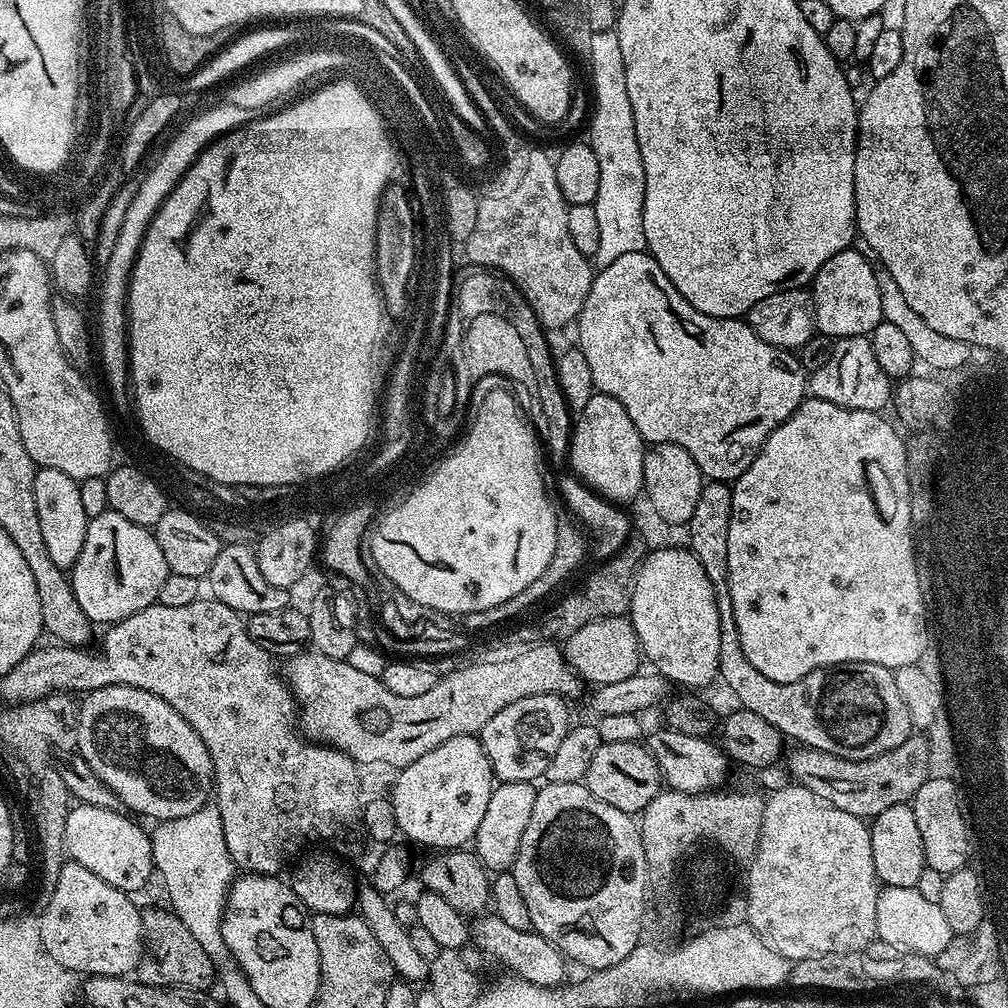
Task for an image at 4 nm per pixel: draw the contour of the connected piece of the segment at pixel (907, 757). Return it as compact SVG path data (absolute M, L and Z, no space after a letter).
M923 735L908 736L906 742L902 742L902 746L865 760L851 760L817 748L796 746L788 756L788 768L792 771L791 779L795 783L803 784L805 788L833 804L838 810L846 810L846 814L871 818L882 814L882 810L895 804L909 803L925 782L930 771L928 759L931 758L932 752L920 736Z

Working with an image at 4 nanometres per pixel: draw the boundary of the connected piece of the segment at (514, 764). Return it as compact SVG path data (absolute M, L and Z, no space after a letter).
M552 692L546 694L530 694L530 698L518 698L510 706L502 706L486 726L478 733L480 745L486 750L486 758L492 767L493 777L500 782L522 782L530 780L539 781L539 776L543 777L550 766L550 758L554 758L554 753L558 750L558 745L562 738L566 738L570 727L568 720L568 708L565 697L556 696Z

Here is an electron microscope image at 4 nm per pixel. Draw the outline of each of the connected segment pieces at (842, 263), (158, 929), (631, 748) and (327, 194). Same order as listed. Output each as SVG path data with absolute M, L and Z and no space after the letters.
M856 246L843 248L820 267L811 282L810 295L816 327L829 338L868 336L884 320L877 265L861 252Z
M144 908L140 913L144 931L144 954L140 958L138 979L141 984L153 984L155 988L198 988L211 989L217 979L216 968L206 958L202 946L194 934L186 930L175 912L164 908Z
M637 741L609 744L601 742L582 782L588 787L590 794L594 794L594 798L629 814L643 812L644 807L662 790L660 771L654 758L647 747Z
M340 78L340 79L337 79L337 80L340 80L340 81L338 81L338 82L337 82L337 84L328 84L328 85L326 85L326 86L325 86L325 88L320 88L320 89L318 89L318 90L317 90L317 92L312 92L312 93L310 93L310 94L309 94L309 96L304 96L304 97L302 97L302 98L301 98L301 100L300 100L300 101L298 101L298 102L297 102L297 104L292 104L292 105L290 105L290 106L289 106L289 108L284 108L284 109L282 109L282 110L281 110L281 112L276 112L276 113L274 113L274 114L273 114L273 116L268 116L268 117L266 117L266 118L265 118L265 120L259 120L259 118L256 118L256 119L253 119L253 120L252 120L252 121L251 121L251 122L249 122L249 123L247 123L247 124L243 124L243 126L241 126L241 128L235 128L235 130L233 130L233 132L227 132L227 134L225 134L225 136L219 136L219 137L218 137L218 139L216 139L216 140L215 140L215 142L213 142L213 144L209 144L209 145L208 145L208 147L207 147L207 148L205 148L205 149L204 149L204 151L203 151L203 152L201 152L201 154L200 154L200 157L198 157L198 158L197 158L197 159L196 159L196 160L195 160L195 161L194 161L194 163L192 163L192 165L191 165L191 166L190 166L190 170L186 170L186 174L185 174L185 175L184 175L184 177L183 177L183 178L181 178L181 180L180 180L180 181L179 181L179 182L178 182L178 186L177 186L177 187L176 187L176 188L175 188L175 190L173 190L173 192L172 192L172 193L170 193L170 194L169 194L169 195L168 195L168 197L167 197L167 198L166 198L166 202L165 202L165 203L164 203L164 205L162 205L162 207L160 207L160 208L159 208L159 210L157 210L157 211L156 211L156 216L155 216L155 218L153 218L153 220L152 220L152 221L151 221L151 222L150 222L150 226L149 226L149 227L148 227L148 233L146 233L146 234L145 234L145 236L144 236L144 241L143 241L143 242L142 242L142 246L141 246L141 247L140 247L140 252L139 252L139 253L138 253L138 254L137 254L137 256L136 256L136 265L134 265L134 266L133 266L133 268L132 268L132 274L131 274L131 277L130 277L130 283L129 283L129 285L128 285L128 295L127 295L127 297L126 297L126 335L127 335L127 338L128 338L128 351L129 351L129 353L130 353L130 388L131 388L131 391L132 391L132 392L133 392L133 393L134 393L134 392L135 392L135 391L136 391L136 412L137 412L137 414L138 414L138 415L140 415L140 416L138 416L138 415L136 415L136 416L137 416L137 417L138 417L138 423L139 423L139 426L140 426L140 428L141 428L141 430L142 430L142 432L143 432L143 435L144 435L144 436L145 436L145 437L146 437L146 439L147 439L147 438L148 438L148 440L149 440L149 442L150 442L150 443L152 443L152 444L153 444L153 446L154 446L154 447L156 447L156 448L161 448L161 450L162 450L162 451L164 451L164 452L165 452L165 454L166 454L166 455L168 455L168 456L173 456L173 458L174 458L174 459L176 459L176 461L175 461L175 463L176 463L176 464L177 464L177 465L184 465L184 466L185 466L185 467L187 467L187 468L189 468L189 469L190 469L190 470L194 470L194 471L196 471L196 472L197 472L197 473L198 473L198 474L202 474L202 475L205 475L205 476L206 476L206 478L210 478L210 479L213 479L213 480L214 480L214 482L218 482L218 483L224 483L224 484L233 484L233 485L248 485L248 486L250 486L250 487L270 487L270 488L272 488L272 489L273 489L273 488L278 488L278 487L282 487L282 486L284 486L284 485L287 485L287 486L300 486L300 485L302 485L302 484L301 484L301 483L302 483L302 482L303 482L303 480L308 480L308 482L312 482L312 481L315 481L315 480L316 480L316 479L317 479L317 478L319 478L319 477L326 477L326 476L328 476L328 475L329 475L329 474L332 474L332 473L335 473L335 472L336 472L336 471L337 471L337 469L339 469L339 468L340 468L340 467L341 467L341 466L339 466L339 464L344 464L344 463L346 463L346 462L347 462L347 460L348 460L348 459L350 459L350 458L351 458L351 456L352 456L352 455L354 455L354 454L355 454L355 452L356 452L356 451L358 451L358 450L359 450L359 448L360 448L360 447L362 447L362 446L363 446L363 444L364 444L364 443L366 443L366 442L367 442L367 440L368 440L368 431L370 431L370 430L371 430L371 428L372 428L372 431L373 431L373 428L374 428L374 416L373 416L373 420L372 420L372 411L374 411L374 413L375 413L375 412L376 412L376 411L377 411L377 408L378 408L378 382L377 382L377 386L376 386L376 376L375 376L375 374L374 374L374 373L372 373L372 351L374 351L374 350L375 350L375 348L376 348L376 339L378 339L378 338L379 338L379 336L380 336L380 316L381 316L381 317L382 317L382 301L381 301L381 299L380 299L380 289L379 289L379 288L377 288L377 286L376 286L376 233L377 233L377 228L376 228L376 226L375 226L375 220L376 220L376 216L375 216L375 212L373 212L373 210L372 210L372 208L373 208L373 206L374 206L374 198L375 198L375 197L376 197L376 196L377 196L377 194L378 194L378 193L379 193L379 190L380 190L380 188L379 188L379 183L380 183L380 182L381 182L381 179L382 179L382 177L383 177L383 175L384 175L384 174L385 174L385 171L386 171L386 169L387 169L387 143L386 143L386 140L385 140L385 138L384 138L384 131L383 131L383 130L382 130L382 129L381 129L381 128L380 128L380 123L379 123L379 119L378 119L378 117L376 117L376 116L375 116L375 115L374 115L374 114L373 114L373 113L372 113L372 110L371 110L371 109L370 109L370 108L369 108L369 107L368 107L368 106L367 106L367 105L364 105L364 101L363 101L363 99L362 99L362 95L361 95L361 91L359 91L359 90L358 90L358 86L357 86L357 84L356 84L356 83L353 83L353 82L352 82L352 80L351 80L351 79L347 79L347 78Z

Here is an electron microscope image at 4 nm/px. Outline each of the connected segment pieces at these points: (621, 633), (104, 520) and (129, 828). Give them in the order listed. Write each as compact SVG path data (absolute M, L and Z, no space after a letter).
M627 615L602 617L573 627L568 641L563 641L562 651L569 668L588 686L610 682L623 682L641 671L642 653L631 619Z
M111 510L89 519L82 554L78 554L70 569L74 598L78 598L82 614L96 626L114 625L157 603L158 590L162 590L162 582L169 574L155 535Z
M77 803L68 809L66 818L64 851L67 859L71 863L86 866L86 870L90 870L90 874L98 874L102 882L110 882L110 886L118 890L136 894L154 876L154 865L151 835L135 822L140 823L120 810Z

